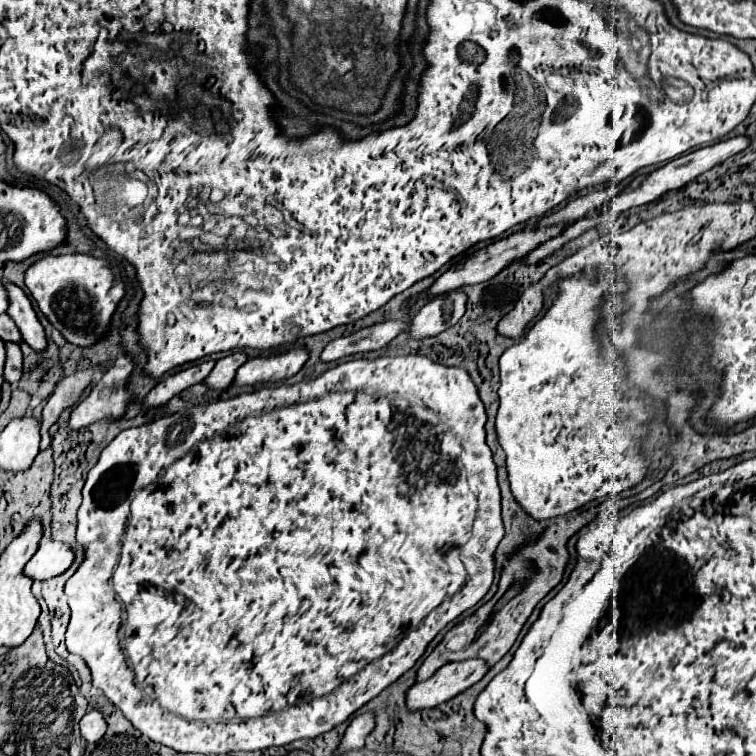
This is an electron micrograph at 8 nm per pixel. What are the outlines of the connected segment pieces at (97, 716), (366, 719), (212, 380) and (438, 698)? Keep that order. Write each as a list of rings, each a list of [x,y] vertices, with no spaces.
[[[93,710],[93,712],[87,712],[87,714],[81,718],[81,734],[83,734],[83,738],[85,738],[89,744],[99,742],[99,740],[103,738],[105,730],[107,730],[107,722],[105,722],[105,718],[103,718],[101,712]]]
[[[365,712],[365,714],[353,718],[353,722],[349,724],[349,728],[341,740],[339,752],[347,752],[351,748],[363,748],[363,742],[373,728],[375,728],[375,712]]]
[[[235,352],[235,354],[229,354],[229,356],[221,358],[221,360],[215,364],[213,372],[205,378],[205,384],[207,384],[209,388],[217,388],[217,390],[227,388],[227,386],[235,380],[237,368],[243,366],[243,364],[247,362],[247,358],[249,358],[249,356],[247,356],[245,352]]]
[[[463,660],[455,664],[445,664],[431,676],[427,682],[417,682],[407,692],[407,708],[409,710],[423,710],[423,708],[435,708],[457,694],[465,692],[473,684],[477,684],[485,674],[489,666],[483,660]]]

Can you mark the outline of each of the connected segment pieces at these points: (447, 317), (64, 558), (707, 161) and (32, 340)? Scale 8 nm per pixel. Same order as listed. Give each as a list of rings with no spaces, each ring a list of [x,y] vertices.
[[[451,290],[447,294],[435,296],[413,316],[409,334],[413,338],[427,338],[447,330],[465,314],[465,304],[467,294],[463,290]]]
[[[43,542],[35,556],[27,562],[25,574],[33,580],[47,580],[63,574],[75,560],[75,552],[65,542]]]
[[[735,136],[735,138],[729,138],[729,140],[723,140],[723,142],[719,142],[719,144],[713,144],[713,146],[705,146],[705,148],[699,148],[699,150],[695,150],[695,152],[691,152],[691,154],[685,154],[685,156],[681,156],[681,158],[675,158],[675,160],[671,160],[671,162],[667,162],[665,166],[661,166],[661,168],[657,168],[655,172],[651,172],[649,176],[645,176],[643,178],[643,182],[639,184],[639,188],[635,188],[635,190],[629,190],[629,192],[619,192],[619,194],[615,194],[607,204],[603,204],[599,210],[595,210],[593,214],[601,214],[601,212],[613,212],[615,216],[619,216],[619,214],[623,214],[623,212],[627,212],[627,210],[631,210],[631,208],[637,208],[637,206],[645,206],[645,204],[651,204],[651,202],[657,202],[657,200],[661,200],[667,192],[673,192],[673,190],[679,190],[679,188],[683,188],[685,184],[689,184],[693,178],[697,178],[699,174],[703,174],[703,172],[707,172],[709,168],[713,168],[713,166],[717,166],[719,162],[723,162],[723,160],[727,160],[729,156],[733,156],[733,154],[737,154],[737,152],[741,152],[741,150],[745,150],[749,146],[749,138],[747,136]]]
[[[9,284],[7,286],[7,292],[9,292],[9,310],[7,314],[15,320],[17,328],[21,330],[21,336],[23,340],[35,350],[35,352],[45,352],[47,350],[47,336],[45,336],[45,330],[29,302],[29,298],[23,294],[21,288]]]

